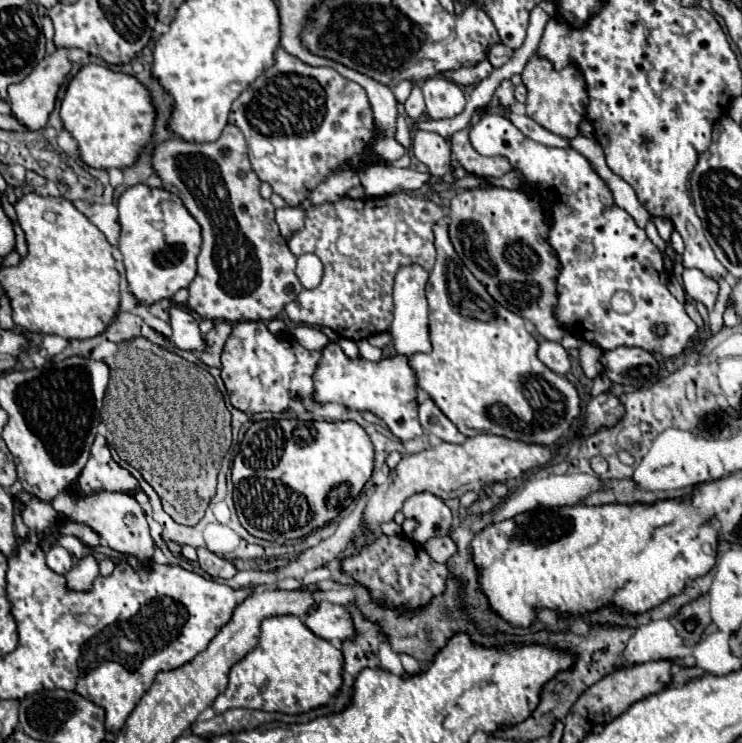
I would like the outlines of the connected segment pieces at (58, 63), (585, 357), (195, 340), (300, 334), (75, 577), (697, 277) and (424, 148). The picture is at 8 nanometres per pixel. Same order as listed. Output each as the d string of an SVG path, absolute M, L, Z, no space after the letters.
M56 48L56 52L44 56L44 60L30 72L30 76L28 76L24 82L14 84L14 86L8 88L12 112L14 112L14 116L16 116L24 126L28 126L28 130L40 130L40 128L46 126L48 116L50 116L50 112L54 110L58 90L60 90L60 86L64 84L64 80L66 80L66 76L70 74L70 70L72 70L70 50L68 50L68 48Z
M582 342L582 348L580 348L580 366L582 366L582 372L586 374L586 378L594 380L596 376L604 374L604 366L600 364L600 356L602 356L602 348L598 344L592 344L592 342Z
M170 308L170 326L172 326L172 342L180 350L202 352L206 348L204 334L198 328L198 320L184 308Z
M296 326L294 338L308 350L322 350L330 342L330 338L314 326Z
M84 556L80 564L66 574L66 584L76 592L86 592L88 588L92 588L96 576L98 576L98 562L94 560L94 556Z
M684 270L684 290L694 302L702 302L708 310L714 308L718 298L718 282L704 276L700 270Z
M418 132L414 134L414 156L428 166L430 172L450 170L450 144L446 138L434 132Z

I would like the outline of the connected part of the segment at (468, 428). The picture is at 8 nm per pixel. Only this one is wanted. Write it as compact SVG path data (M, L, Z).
M444 222L434 224L434 244L438 256L426 284L432 352L410 356L410 366L418 376L418 386L466 436L492 432L496 436L520 440L526 444L554 446L580 416L578 390L568 378L552 372L546 364L538 360L538 342L524 328L524 318L500 306L472 276L462 258L456 254L448 238L448 226Z

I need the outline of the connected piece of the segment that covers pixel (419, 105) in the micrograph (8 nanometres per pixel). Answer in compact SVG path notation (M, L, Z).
M414 86L414 88L412 88L412 94L410 94L408 100L404 102L404 106L406 106L406 114L408 114L412 120L418 120L418 118L424 114L424 98L422 98L420 86Z

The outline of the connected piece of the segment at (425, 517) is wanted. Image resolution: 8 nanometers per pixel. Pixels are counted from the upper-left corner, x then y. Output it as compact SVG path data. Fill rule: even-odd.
M420 492L410 496L404 502L402 514L410 520L416 520L418 526L414 532L406 534L416 544L424 544L432 536L446 536L452 524L450 508L430 492Z

